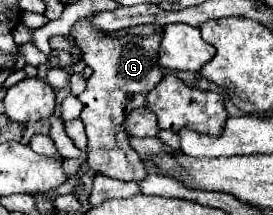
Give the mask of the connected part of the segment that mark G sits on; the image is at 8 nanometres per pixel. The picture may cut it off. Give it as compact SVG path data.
M88 19L75 23L70 33L82 47L86 65L94 69L94 75L88 79L84 93L78 97L84 105L80 119L84 121L88 135L86 161L96 173L108 175L112 179L142 181L148 175L148 171L142 165L136 151L132 151L130 147L130 135L124 129L124 121L130 111L146 105L146 95L162 79L162 71L158 65L158 47L162 35L156 33L150 37L112 39L106 33L92 29Z

